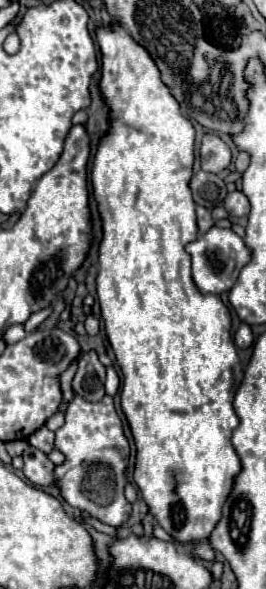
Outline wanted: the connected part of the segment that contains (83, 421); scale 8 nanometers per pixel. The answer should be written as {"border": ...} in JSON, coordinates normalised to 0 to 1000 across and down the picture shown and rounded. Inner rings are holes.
{"border":[[[278,667],[248,694],[248,715],[226,728],[211,728],[203,739],[203,762],[241,769],[241,786],[203,793],[203,823],[226,830],[241,851],[421,895],[481,885],[496,857],[466,844],[466,823],[489,756],[466,739],[459,715],[429,694],[421,674],[391,671],[376,681],[346,684]],[[361,830],[391,830],[391,840],[376,837],[368,854]]]}

